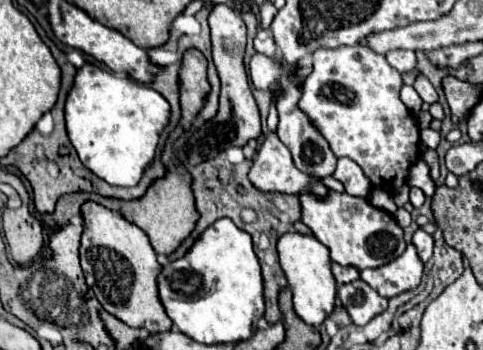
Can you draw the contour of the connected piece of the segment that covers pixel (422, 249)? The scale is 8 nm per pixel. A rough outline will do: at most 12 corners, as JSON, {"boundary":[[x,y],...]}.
{"boundary":[[423,229],[413,235],[413,245],[423,263],[433,255],[433,237]]}

